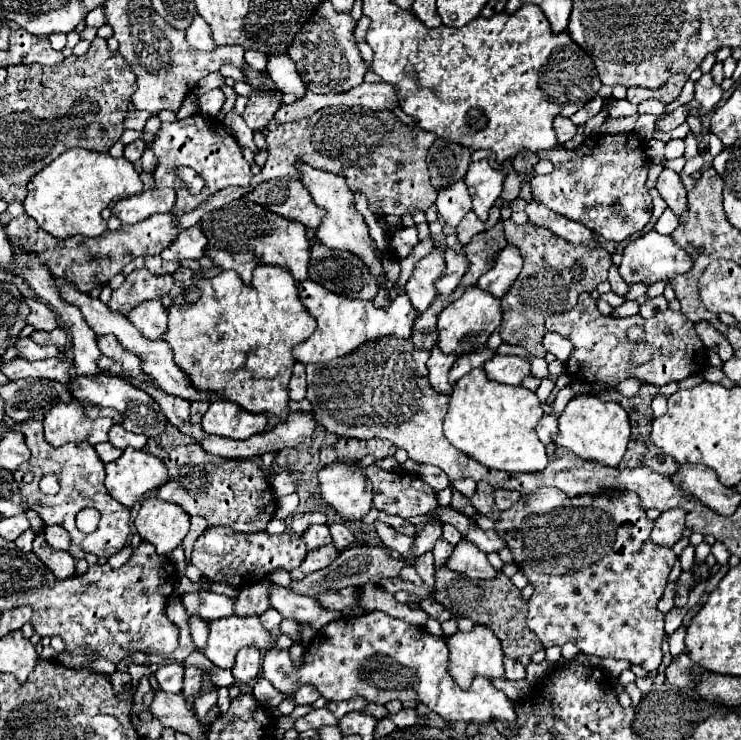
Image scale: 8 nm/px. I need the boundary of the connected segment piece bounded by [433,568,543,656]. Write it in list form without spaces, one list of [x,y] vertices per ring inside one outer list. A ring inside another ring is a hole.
[[[435,568],[433,598],[441,606],[445,606],[453,616],[471,618],[475,624],[483,624],[491,628],[503,642],[503,650],[509,656],[523,656],[523,654],[531,656],[543,648],[537,636],[533,636],[533,630],[527,628],[527,620],[525,620],[527,600],[523,598],[521,590],[517,590],[503,572],[499,572],[497,578],[493,580],[473,580],[449,568]]]

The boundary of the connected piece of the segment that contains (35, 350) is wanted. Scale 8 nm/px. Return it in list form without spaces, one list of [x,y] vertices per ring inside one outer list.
[[[19,338],[15,342],[15,350],[17,350],[19,358],[25,358],[25,360],[43,360],[43,358],[51,358],[51,356],[61,354],[59,348],[55,348],[55,346],[39,346],[31,338]]]

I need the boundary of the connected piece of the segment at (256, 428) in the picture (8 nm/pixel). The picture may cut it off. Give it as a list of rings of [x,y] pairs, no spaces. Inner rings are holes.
[[[217,400],[205,412],[201,426],[209,434],[245,440],[253,434],[261,434],[265,430],[267,416],[245,412],[241,406],[229,400]]]

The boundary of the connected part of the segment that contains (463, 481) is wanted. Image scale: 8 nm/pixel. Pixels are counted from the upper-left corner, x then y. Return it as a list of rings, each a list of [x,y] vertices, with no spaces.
[[[459,478],[459,480],[453,482],[453,488],[459,490],[463,496],[471,498],[475,494],[475,490],[477,490],[477,482],[473,478]]]

